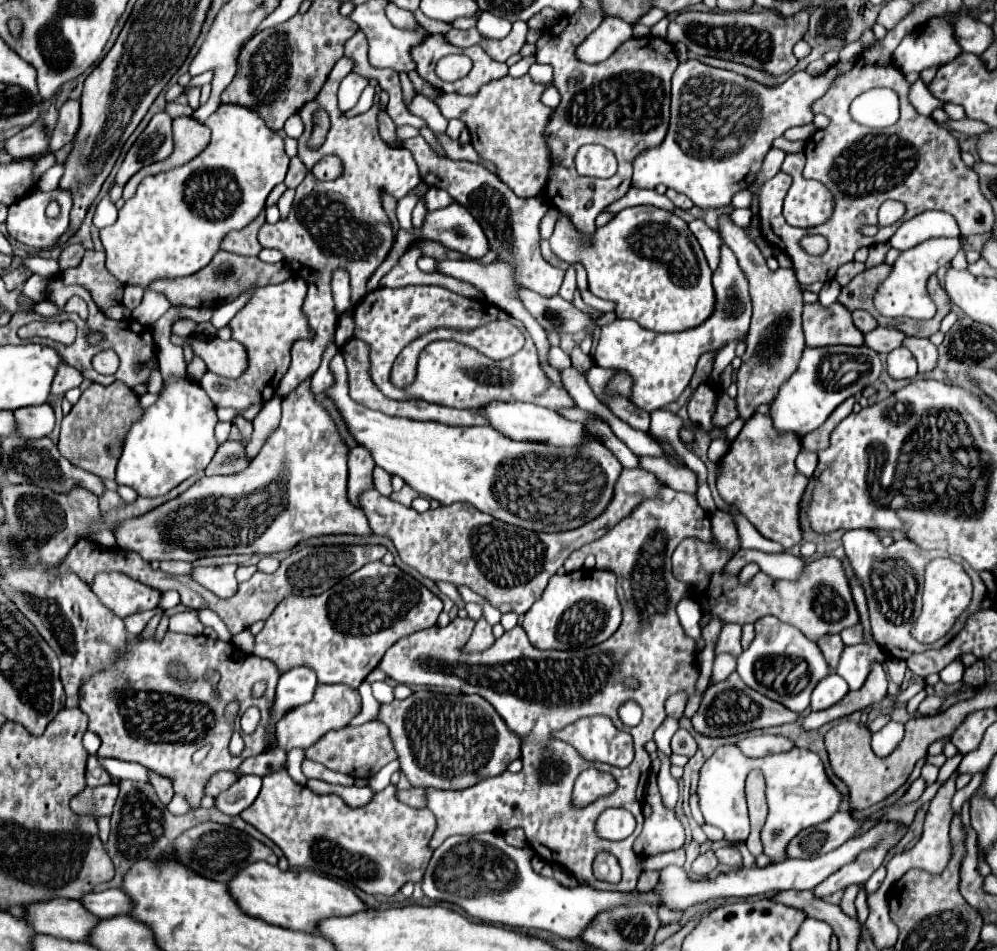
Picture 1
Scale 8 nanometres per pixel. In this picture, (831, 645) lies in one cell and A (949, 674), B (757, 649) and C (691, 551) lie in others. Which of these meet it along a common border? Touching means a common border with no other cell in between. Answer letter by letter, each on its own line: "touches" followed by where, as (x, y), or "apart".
A: apart
B: touches (823, 657)
C: touches (826, 634)

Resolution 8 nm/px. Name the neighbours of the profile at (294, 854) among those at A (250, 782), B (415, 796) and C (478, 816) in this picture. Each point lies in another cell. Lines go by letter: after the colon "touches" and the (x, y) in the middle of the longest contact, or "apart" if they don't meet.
A: touches (255, 799)
B: touches (408, 804)
C: touches (435, 829)

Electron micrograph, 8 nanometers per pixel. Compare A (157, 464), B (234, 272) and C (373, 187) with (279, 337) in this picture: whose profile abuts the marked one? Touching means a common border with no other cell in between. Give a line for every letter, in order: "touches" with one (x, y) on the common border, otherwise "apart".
A: touches (207, 395)
B: touches (275, 284)
C: touches (300, 338)

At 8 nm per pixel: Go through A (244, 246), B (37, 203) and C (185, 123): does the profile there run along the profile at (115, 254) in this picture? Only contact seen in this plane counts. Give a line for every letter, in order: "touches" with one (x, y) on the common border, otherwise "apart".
A: touches (237, 230)
B: apart
C: touches (178, 166)

